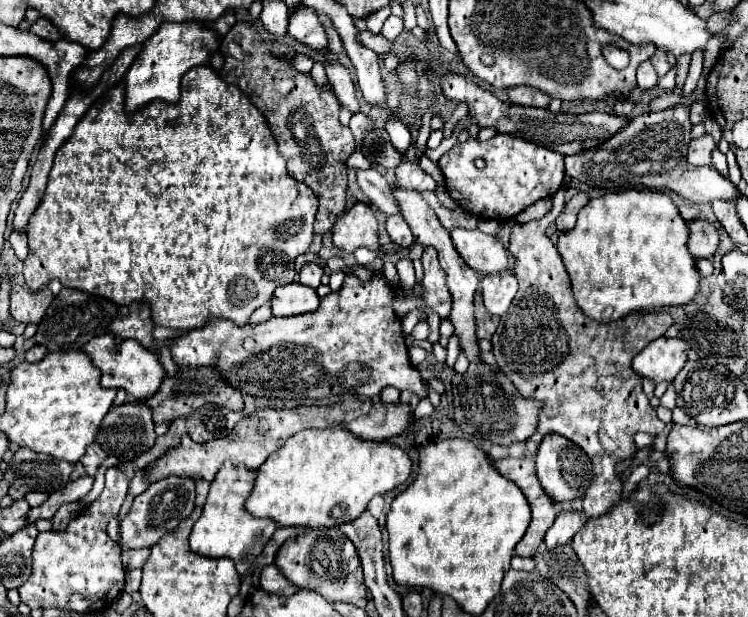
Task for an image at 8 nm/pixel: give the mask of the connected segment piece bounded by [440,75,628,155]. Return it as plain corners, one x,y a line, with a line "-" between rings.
446,75
440,81
442,91
446,97
456,101
468,101
470,115
480,127
494,127
498,133
512,133
518,137
524,137
532,143
544,145
560,155
576,155
584,149
594,149
596,145
602,145
612,133
618,133
628,125
628,119
612,115
612,113
584,113
584,115
566,115
566,113
552,113
548,109
536,109
536,107
524,107
524,105
512,105
500,101
490,91
484,91
476,83
468,81
462,75

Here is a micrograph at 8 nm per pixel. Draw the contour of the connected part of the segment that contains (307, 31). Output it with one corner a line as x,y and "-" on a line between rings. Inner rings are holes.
298,5
292,11
290,23
288,23
288,33
294,39
298,39
318,51
326,49
326,45
328,45
328,39
326,39
326,33
324,33
324,27
322,27
318,15
306,5

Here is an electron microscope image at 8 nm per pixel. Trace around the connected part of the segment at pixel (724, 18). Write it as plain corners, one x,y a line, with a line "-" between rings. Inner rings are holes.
720,11
720,13
714,13
710,19
708,19
708,29
718,35
728,23
730,23
730,11

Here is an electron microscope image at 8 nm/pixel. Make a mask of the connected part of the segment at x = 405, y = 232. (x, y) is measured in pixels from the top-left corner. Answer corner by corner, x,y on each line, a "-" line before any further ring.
392,215
388,217
386,221
386,231
392,239
392,243
400,245
400,247
410,247
414,243
414,237
412,237
412,231
408,227
408,223
404,221
402,215

